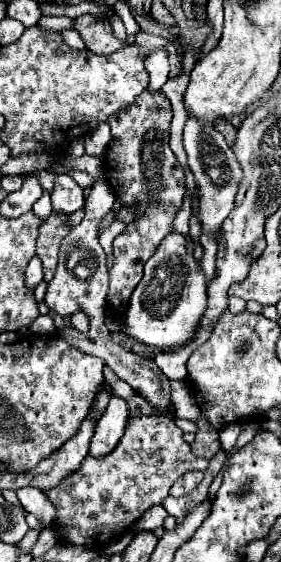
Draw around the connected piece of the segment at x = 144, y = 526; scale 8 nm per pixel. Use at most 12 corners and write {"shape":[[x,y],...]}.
{"shape":[[162,505],[147,510],[134,529],[153,531],[168,513]]}

